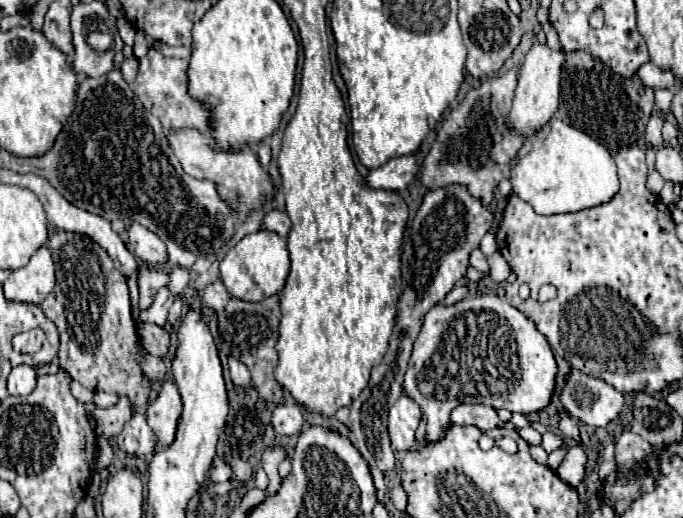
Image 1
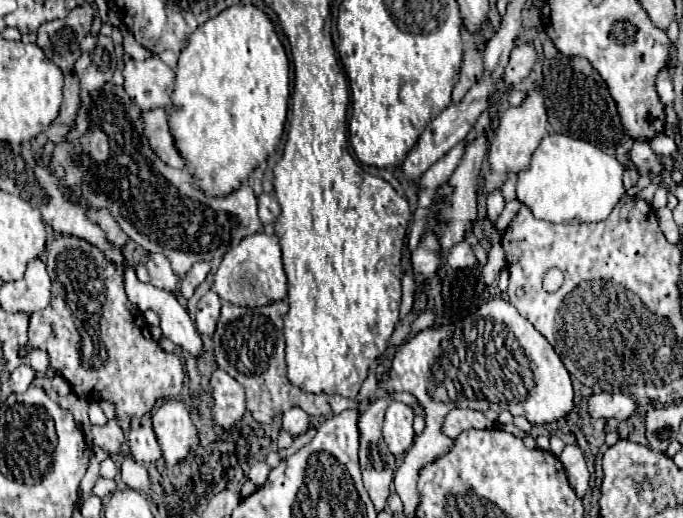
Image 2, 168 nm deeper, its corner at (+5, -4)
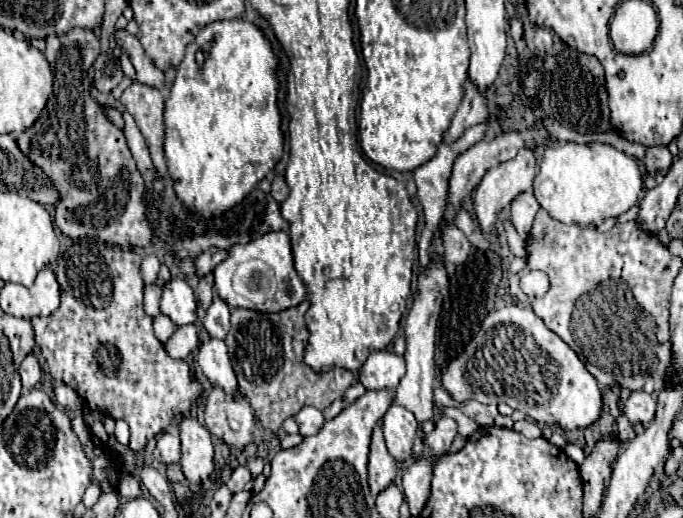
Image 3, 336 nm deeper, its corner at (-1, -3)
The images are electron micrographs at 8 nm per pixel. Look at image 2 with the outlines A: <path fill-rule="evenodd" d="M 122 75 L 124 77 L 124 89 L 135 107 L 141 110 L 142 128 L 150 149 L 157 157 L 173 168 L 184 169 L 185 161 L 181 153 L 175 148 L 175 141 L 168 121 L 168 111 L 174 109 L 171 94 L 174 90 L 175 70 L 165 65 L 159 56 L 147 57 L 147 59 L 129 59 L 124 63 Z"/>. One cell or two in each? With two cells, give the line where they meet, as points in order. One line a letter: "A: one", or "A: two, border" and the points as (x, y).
A: two, border (141, 110), (162, 107), (167, 112)

